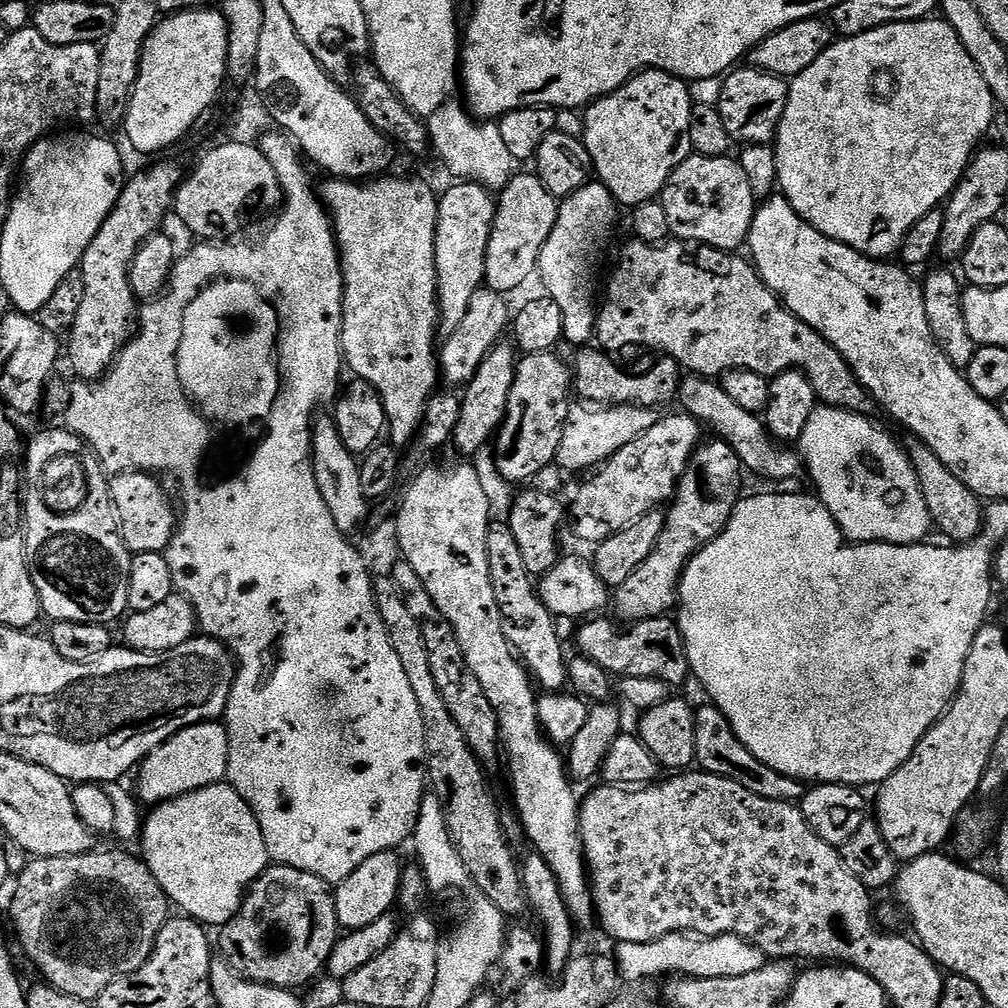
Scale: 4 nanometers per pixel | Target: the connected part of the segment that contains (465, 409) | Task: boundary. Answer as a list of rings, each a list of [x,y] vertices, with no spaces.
[[[511,343],[494,345],[490,354],[478,366],[474,378],[463,387],[460,401],[460,417],[456,429],[452,431],[452,444],[460,452],[476,452],[489,447],[490,441],[500,430],[500,423],[506,414],[506,402],[510,402],[510,386],[514,386],[518,352]]]

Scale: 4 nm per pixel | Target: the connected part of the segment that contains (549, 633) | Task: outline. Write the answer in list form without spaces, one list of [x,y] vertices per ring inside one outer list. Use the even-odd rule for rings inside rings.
[[[506,522],[489,523],[486,534],[486,554],[490,562],[490,578],[494,586],[494,602],[502,614],[502,630],[528,675],[544,692],[559,692],[568,684],[568,660],[560,645],[557,617],[544,605],[534,577],[526,570],[514,530]]]

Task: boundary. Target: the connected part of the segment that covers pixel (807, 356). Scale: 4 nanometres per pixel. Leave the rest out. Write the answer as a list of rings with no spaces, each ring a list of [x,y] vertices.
[[[635,238],[629,239],[630,242],[620,252],[620,257],[616,260],[616,269],[612,272],[612,277],[608,280],[608,293],[603,293],[602,303],[599,305],[596,313],[596,336],[599,343],[604,346],[606,344],[645,344],[648,348],[657,348],[660,354],[671,356],[680,364],[681,369],[687,370],[689,373],[706,376],[709,378],[723,377],[724,373],[732,368],[741,368],[742,370],[750,370],[754,374],[762,374],[766,377],[777,376],[780,372],[789,372],[795,370],[804,372],[806,378],[814,386],[816,391],[816,399],[821,405],[829,408],[845,408],[847,412],[858,412],[861,416],[871,417],[872,411],[877,411],[878,405],[871,396],[868,395],[866,389],[858,382],[858,378],[854,374],[854,370],[850,370],[850,366],[846,362],[846,358],[842,358],[842,354],[838,354],[838,350],[834,350],[834,346],[830,346],[830,342],[826,342],[826,338],[822,338],[822,334],[818,334],[810,326],[806,326],[806,322],[802,322],[802,318],[798,318],[791,312],[789,308],[781,304],[779,298],[775,296],[769,288],[764,284],[764,280],[756,273],[755,268],[743,255],[733,254],[731,251],[723,248],[711,248],[709,244],[702,244],[693,247],[692,253],[688,256],[689,241],[677,240],[669,238],[659,244],[648,244],[645,240]]]

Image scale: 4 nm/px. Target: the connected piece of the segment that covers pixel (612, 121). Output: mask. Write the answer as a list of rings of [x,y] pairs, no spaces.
[[[641,70],[610,95],[587,105],[582,139],[599,183],[608,187],[617,205],[645,204],[663,193],[670,174],[692,152],[692,105],[689,85],[659,70]]]

